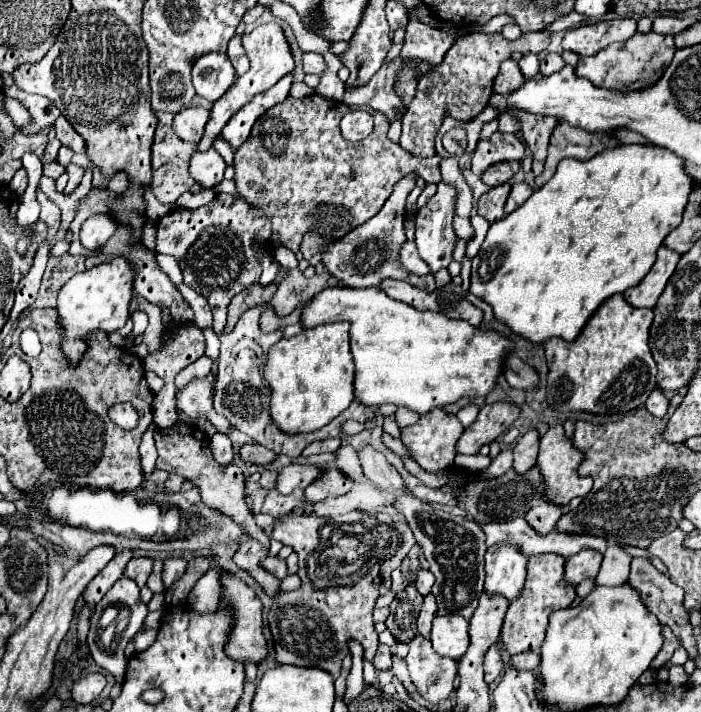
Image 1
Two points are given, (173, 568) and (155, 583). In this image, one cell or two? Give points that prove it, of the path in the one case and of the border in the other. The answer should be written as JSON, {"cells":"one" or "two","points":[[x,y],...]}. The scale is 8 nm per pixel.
{"cells":"two","points":[[165,561],[164,570],[162,573],[162,581],[164,582],[166,591]]}

